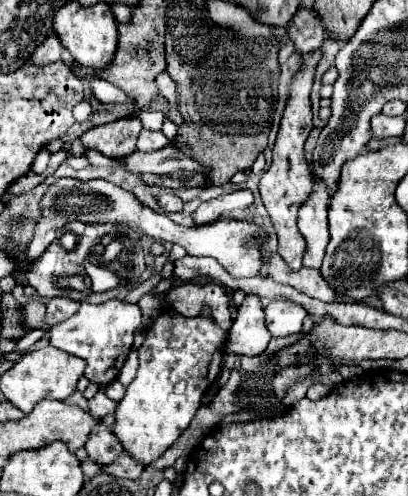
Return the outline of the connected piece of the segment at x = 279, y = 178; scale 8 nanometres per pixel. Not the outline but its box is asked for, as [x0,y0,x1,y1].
[258,50,320,270]

